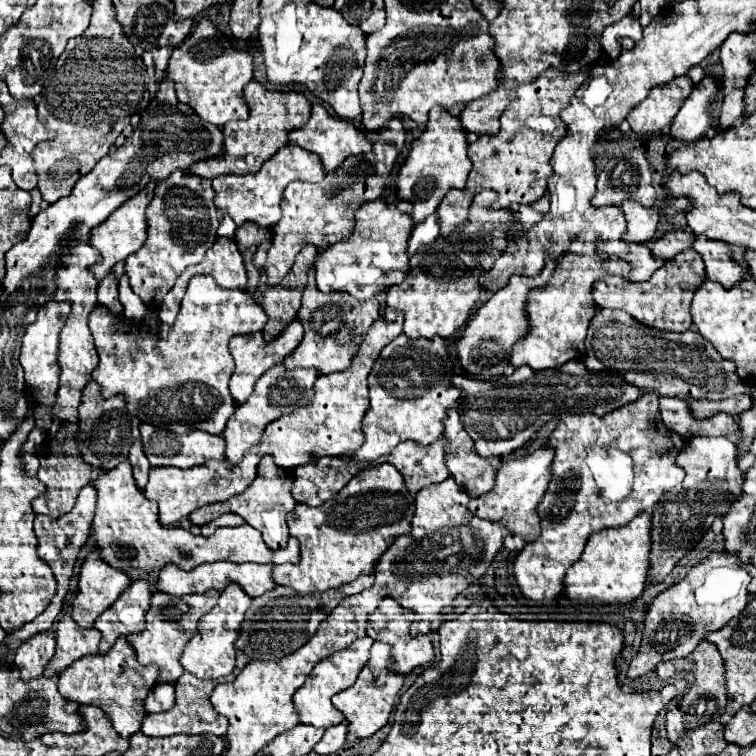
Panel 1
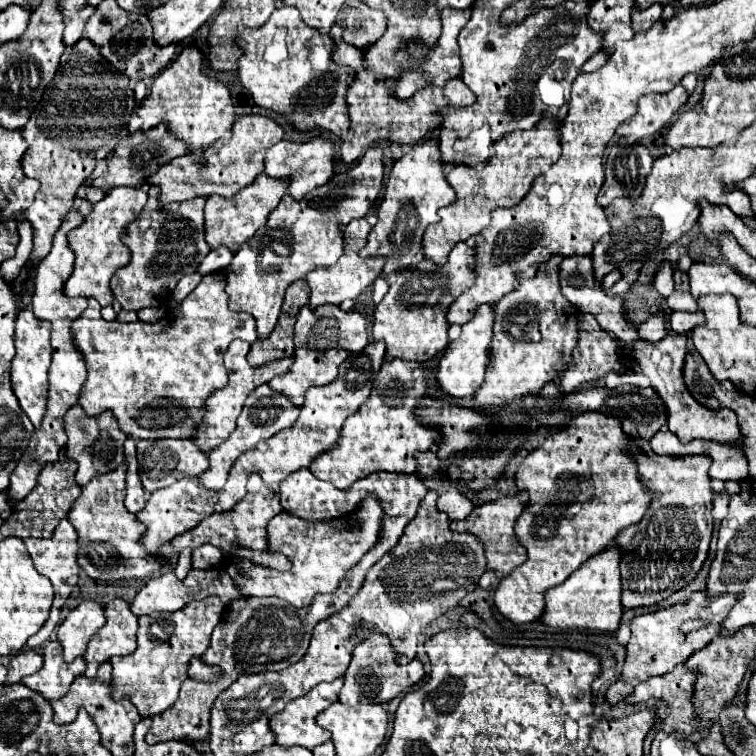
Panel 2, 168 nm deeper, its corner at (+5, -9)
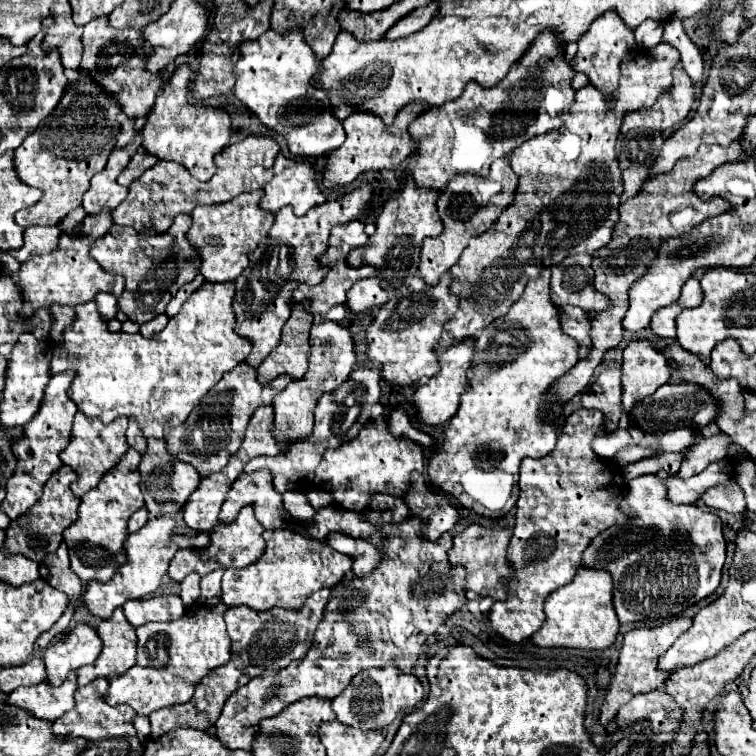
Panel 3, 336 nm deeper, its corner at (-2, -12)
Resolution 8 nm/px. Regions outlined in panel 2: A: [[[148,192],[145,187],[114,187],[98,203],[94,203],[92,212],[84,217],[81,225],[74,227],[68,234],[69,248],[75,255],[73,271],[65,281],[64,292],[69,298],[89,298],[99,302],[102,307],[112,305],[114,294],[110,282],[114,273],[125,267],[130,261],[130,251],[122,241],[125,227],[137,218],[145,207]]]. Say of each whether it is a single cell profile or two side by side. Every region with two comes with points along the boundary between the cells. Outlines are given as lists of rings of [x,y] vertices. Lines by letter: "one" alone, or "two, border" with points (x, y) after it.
A: one

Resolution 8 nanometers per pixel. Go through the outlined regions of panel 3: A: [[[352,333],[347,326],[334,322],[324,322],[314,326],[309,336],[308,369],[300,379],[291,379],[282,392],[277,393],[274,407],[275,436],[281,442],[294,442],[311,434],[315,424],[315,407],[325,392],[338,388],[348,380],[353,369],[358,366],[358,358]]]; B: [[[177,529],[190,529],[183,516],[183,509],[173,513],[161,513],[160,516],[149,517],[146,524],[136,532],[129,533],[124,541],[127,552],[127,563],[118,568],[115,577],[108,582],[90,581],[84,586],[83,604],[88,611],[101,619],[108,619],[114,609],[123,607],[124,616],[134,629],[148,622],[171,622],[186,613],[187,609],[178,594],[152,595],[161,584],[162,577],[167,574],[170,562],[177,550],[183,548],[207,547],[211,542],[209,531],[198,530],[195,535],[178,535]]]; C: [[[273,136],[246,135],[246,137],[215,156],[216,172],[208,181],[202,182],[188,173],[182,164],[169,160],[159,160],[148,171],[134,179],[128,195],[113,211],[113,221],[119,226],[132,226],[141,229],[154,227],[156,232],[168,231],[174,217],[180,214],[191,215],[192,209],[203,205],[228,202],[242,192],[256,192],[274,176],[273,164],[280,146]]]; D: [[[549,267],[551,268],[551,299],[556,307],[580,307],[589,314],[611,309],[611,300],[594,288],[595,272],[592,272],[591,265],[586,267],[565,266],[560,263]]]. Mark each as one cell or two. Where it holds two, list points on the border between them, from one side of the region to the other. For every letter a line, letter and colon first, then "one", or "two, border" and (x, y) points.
A: one
B: two, border (151, 595), (129, 599), (123, 606)
C: one
D: one

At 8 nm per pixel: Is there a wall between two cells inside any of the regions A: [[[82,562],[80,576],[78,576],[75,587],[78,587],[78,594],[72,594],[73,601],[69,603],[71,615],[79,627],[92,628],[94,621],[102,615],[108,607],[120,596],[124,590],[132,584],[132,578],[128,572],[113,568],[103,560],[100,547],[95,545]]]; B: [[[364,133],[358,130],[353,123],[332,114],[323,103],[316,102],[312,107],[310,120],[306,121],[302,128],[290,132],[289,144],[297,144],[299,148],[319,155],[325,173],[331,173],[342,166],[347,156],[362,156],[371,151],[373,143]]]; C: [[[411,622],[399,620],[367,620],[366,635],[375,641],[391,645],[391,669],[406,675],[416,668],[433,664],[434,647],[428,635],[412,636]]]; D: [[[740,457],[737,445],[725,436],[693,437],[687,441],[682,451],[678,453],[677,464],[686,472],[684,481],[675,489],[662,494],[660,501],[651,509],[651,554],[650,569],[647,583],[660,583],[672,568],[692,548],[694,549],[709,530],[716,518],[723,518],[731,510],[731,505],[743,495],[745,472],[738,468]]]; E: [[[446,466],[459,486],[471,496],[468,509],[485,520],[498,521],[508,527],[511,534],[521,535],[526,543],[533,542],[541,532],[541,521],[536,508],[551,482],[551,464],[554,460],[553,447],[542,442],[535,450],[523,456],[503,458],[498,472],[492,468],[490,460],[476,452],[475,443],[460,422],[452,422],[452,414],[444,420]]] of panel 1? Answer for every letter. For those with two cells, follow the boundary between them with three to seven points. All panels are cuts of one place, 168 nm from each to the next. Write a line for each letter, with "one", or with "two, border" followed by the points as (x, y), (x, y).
A: one
B: one
C: one
D: one
E: two, border (496, 473), (494, 485), (488, 491), (471, 499)

